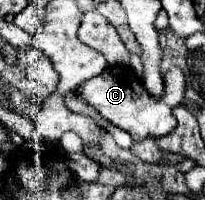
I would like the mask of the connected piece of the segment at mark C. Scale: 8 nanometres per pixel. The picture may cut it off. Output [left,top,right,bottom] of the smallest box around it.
[77,66,185,142]

